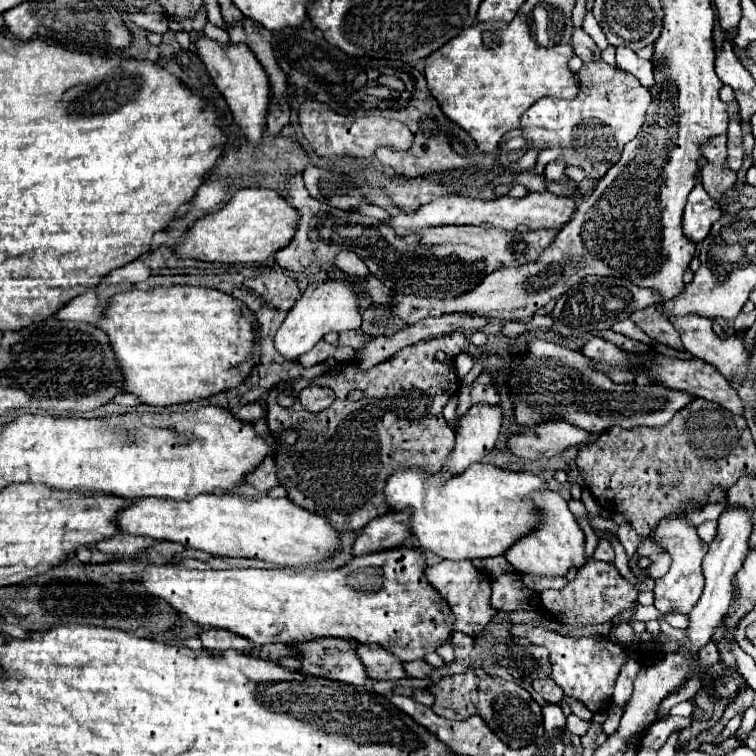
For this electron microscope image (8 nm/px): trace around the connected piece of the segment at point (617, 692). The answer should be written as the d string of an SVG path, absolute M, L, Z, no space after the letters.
M626 663L620 671L620 677L616 681L616 687L614 687L614 695L612 695L612 707L620 707L624 709L632 697L632 691L634 691L634 677L636 673L640 671L640 665L638 663Z

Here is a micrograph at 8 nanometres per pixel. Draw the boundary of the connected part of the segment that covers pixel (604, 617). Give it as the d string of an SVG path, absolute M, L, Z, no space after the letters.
M590 561L582 565L572 581L564 589L546 589L540 593L540 605L548 611L554 619L562 623L608 623L614 615L624 609L630 609L638 597L638 589L623 578L614 563L604 561Z

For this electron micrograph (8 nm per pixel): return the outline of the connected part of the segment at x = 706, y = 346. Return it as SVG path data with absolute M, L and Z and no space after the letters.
M686 315L686 317L678 317L678 319L670 319L670 321L676 327L676 331L680 333L686 351L690 351L698 359L714 365L732 385L742 385L748 379L748 375L750 375L750 353L746 351L740 337L728 337L728 339L718 337L712 331L712 321L698 317L698 315Z

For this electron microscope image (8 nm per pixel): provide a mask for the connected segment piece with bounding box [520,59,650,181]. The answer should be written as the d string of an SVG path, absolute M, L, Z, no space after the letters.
M604 59L584 63L574 77L580 87L580 93L574 99L546 97L536 101L522 115L520 133L528 139L524 151L560 147L562 151L558 157L564 159L566 167L582 167L586 179L598 181L618 161L624 145L638 135L650 105L650 91L642 87L634 75L608 65Z

